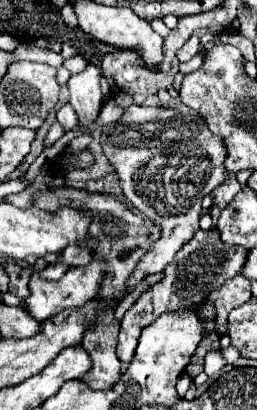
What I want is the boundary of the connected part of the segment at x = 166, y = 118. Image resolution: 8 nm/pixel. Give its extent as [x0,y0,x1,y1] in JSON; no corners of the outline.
[102,105,228,293]

